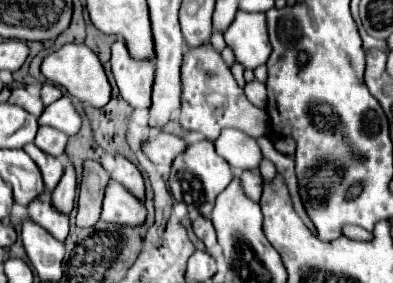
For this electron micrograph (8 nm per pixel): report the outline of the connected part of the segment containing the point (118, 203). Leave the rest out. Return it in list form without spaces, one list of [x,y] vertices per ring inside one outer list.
[[[109,180],[105,186],[101,218],[113,224],[141,224],[145,220],[145,206],[123,184]]]

